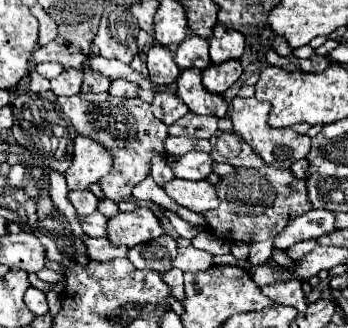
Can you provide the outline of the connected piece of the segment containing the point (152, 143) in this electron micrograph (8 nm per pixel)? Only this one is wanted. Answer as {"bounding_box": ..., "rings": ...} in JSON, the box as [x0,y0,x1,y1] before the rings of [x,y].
{"bounding_box":[58,92,174,204],"rings":[[[80,92],[76,96],[60,96],[58,106],[70,118],[78,134],[90,136],[112,154],[112,170],[98,184],[104,190],[106,198],[114,200],[116,204],[130,200],[134,186],[148,178],[148,174],[152,172],[152,156],[160,156],[164,162],[174,160],[164,148],[166,138],[170,138],[168,126],[160,122],[152,114],[150,104],[140,98],[116,98],[108,92]]]}

